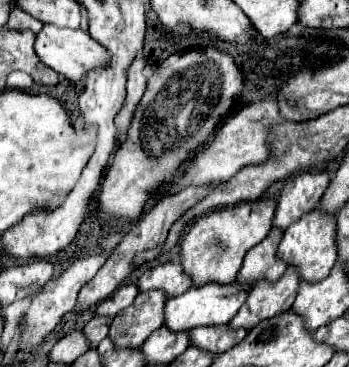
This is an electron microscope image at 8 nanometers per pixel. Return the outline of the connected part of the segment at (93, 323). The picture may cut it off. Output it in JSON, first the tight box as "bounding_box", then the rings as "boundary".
{"bounding_box":[85,316,113,348],"boundary":[[[95,316],[87,322],[85,326],[85,334],[91,340],[91,348],[97,348],[97,344],[107,336],[109,332],[109,324],[113,322],[113,318],[103,318],[103,316]]]}

